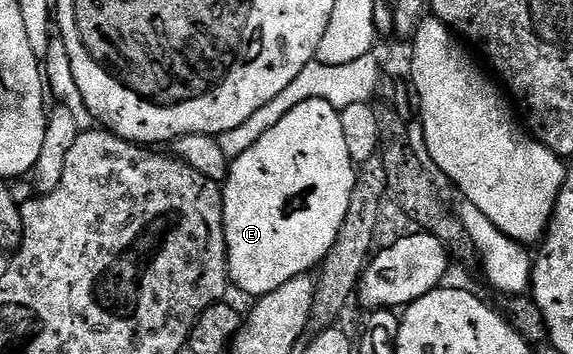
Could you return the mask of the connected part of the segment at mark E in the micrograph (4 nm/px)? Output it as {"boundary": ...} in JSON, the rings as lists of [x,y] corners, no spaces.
{"boundary":[[[319,99],[296,105],[248,153],[240,153],[240,157],[233,159],[226,174],[222,212],[231,284],[246,295],[261,297],[280,289],[280,285],[288,285],[296,277],[310,275],[314,266],[315,270],[325,262],[337,241],[356,181],[356,165],[348,153],[339,108]]]}

